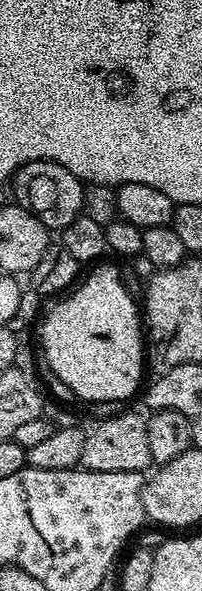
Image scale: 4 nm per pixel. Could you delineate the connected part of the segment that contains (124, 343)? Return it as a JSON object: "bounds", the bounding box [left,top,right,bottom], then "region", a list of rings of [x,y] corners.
{"bounds":[40,266,144,402],"region":[[[98,266],[94,271],[91,272],[90,275],[83,277],[81,281],[77,283],[67,293],[65,296],[59,297],[57,299],[58,302],[54,307],[51,308],[50,311],[47,309],[45,311],[44,317],[41,319],[40,325],[42,324],[42,348],[40,344],[40,350],[43,354],[46,353],[46,362],[50,365],[50,370],[55,374],[56,377],[59,378],[60,381],[63,382],[64,385],[67,386],[68,389],[71,390],[72,393],[75,394],[76,397],[79,398],[80,401],[86,402],[89,398],[102,398],[106,394],[106,390],[102,386],[110,385],[110,386],[118,386],[118,394],[122,398],[130,398],[134,393],[139,390],[143,385],[142,382],[142,362],[144,366],[144,326],[140,321],[140,306],[134,303],[134,298],[130,295],[130,290],[128,287],[122,283],[122,274],[117,270],[114,266]]]}

